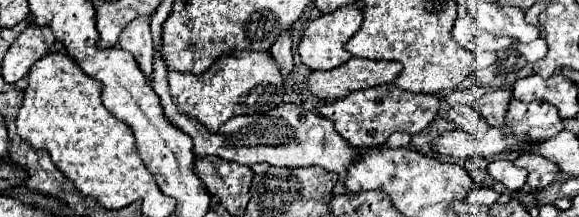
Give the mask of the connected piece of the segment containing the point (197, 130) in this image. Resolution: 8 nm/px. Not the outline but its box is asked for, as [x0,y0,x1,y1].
[152,56,360,182]

